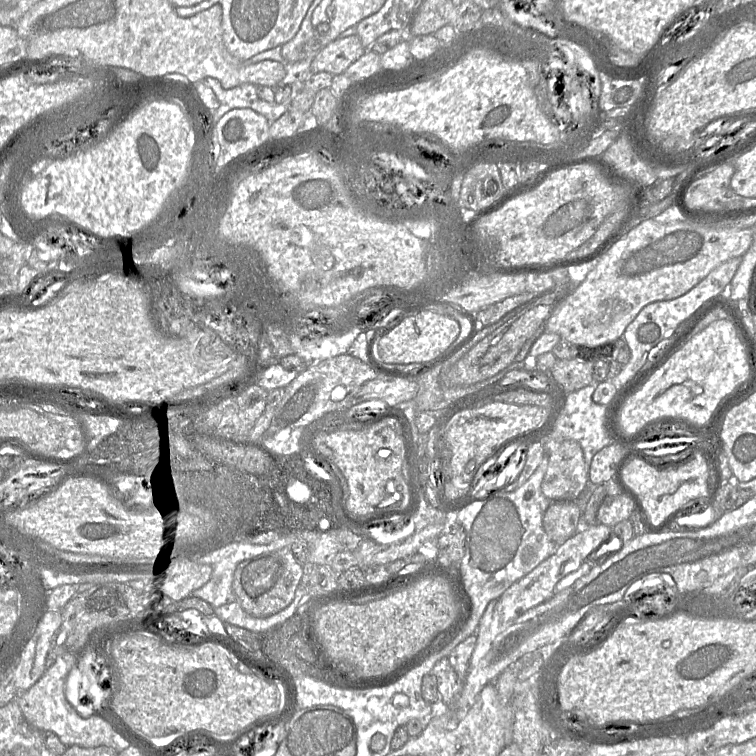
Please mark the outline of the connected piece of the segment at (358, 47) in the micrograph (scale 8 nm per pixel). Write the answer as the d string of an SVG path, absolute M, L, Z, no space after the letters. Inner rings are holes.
M358 35L337 38L322 48L311 63L311 73L328 72L332 75L344 71L365 53Z

